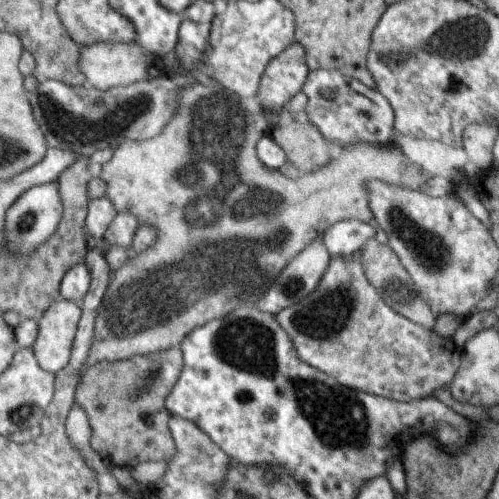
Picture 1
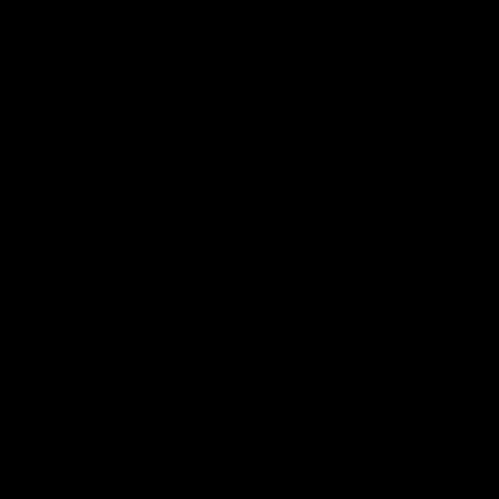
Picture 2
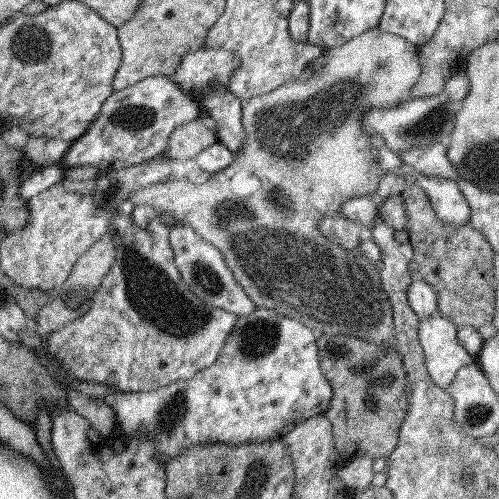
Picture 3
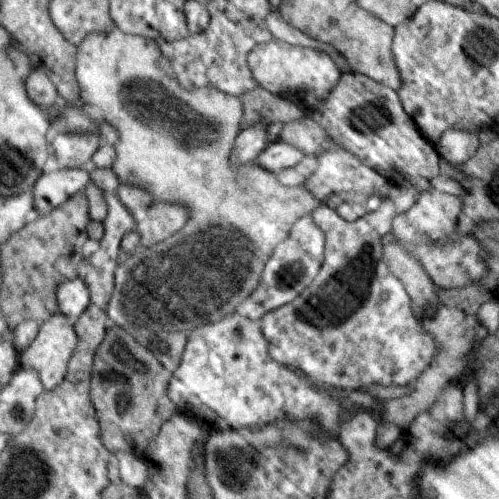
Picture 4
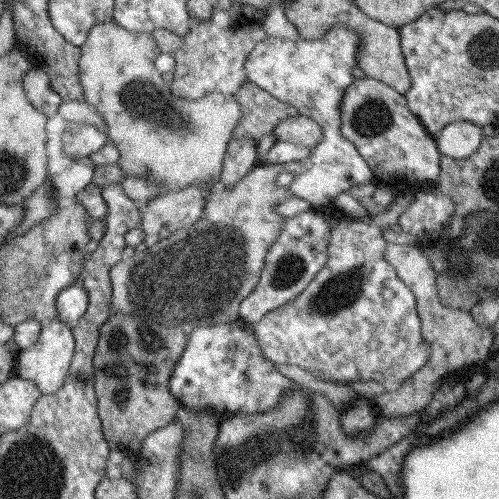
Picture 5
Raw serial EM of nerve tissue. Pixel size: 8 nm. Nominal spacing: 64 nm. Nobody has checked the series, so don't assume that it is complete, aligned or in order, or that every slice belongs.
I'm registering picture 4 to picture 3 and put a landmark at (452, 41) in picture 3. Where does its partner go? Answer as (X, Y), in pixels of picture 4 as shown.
(42, 40)

